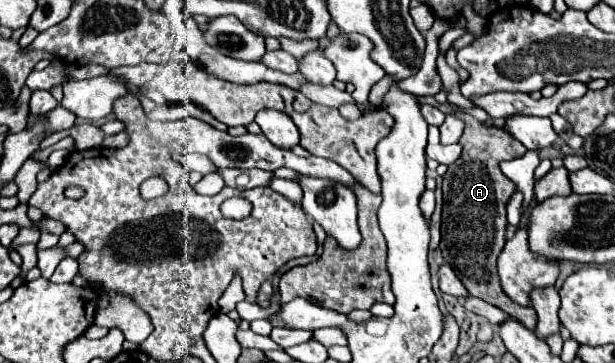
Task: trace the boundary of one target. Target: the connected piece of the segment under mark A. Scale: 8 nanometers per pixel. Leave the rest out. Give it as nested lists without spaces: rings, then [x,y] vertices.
[[[455,114],[465,122],[465,132],[459,140],[463,154],[453,162],[443,176],[443,224],[441,224],[441,252],[445,262],[455,270],[457,278],[465,284],[471,296],[477,296],[503,312],[517,318],[525,328],[535,330],[537,314],[531,306],[519,306],[503,294],[499,274],[497,274],[497,256],[505,246],[505,228],[507,214],[505,206],[515,194],[517,186],[501,172],[499,164],[503,160],[519,158],[527,148],[511,138],[505,130],[481,124],[469,114]]]

